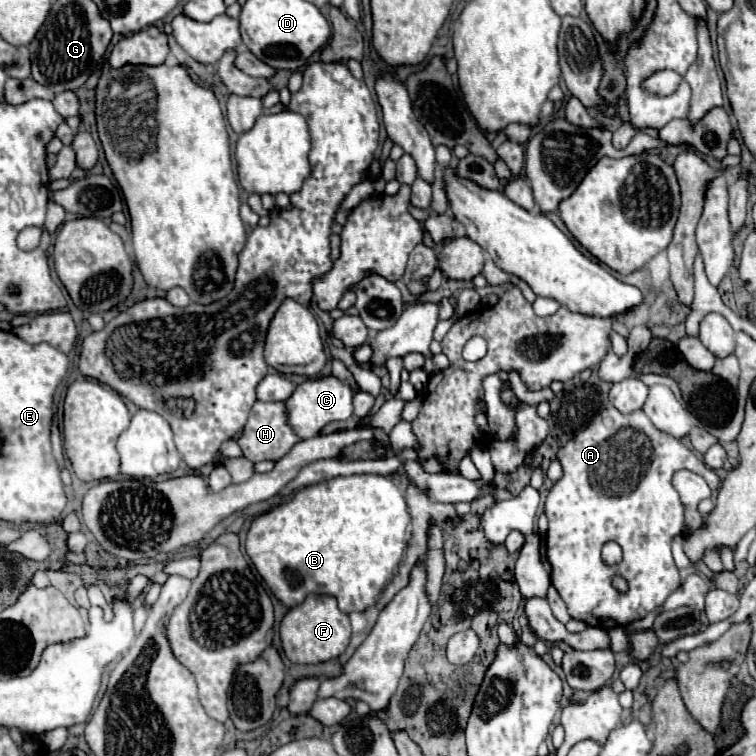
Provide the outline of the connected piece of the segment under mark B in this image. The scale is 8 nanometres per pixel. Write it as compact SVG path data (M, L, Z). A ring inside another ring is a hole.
M381 475L333 477L297 491L293 499L257 517L247 531L245 549L257 573L285 607L303 603L309 593L321 593L335 597L343 613L365 611L375 603L377 591L383 589L391 571L401 561L409 521L405 497L391 479Z

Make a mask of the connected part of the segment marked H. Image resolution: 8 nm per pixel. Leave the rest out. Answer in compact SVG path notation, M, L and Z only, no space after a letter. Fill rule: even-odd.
M257 401L249 413L249 421L237 439L243 455L251 461L279 461L301 439L287 425L283 403Z

